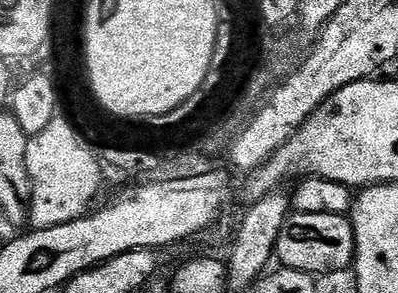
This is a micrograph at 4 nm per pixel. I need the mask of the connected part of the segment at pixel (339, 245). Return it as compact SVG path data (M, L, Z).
M292 213L278 233L275 258L281 268L304 271L317 277L351 268L355 254L356 232L352 230L351 218L334 213Z

